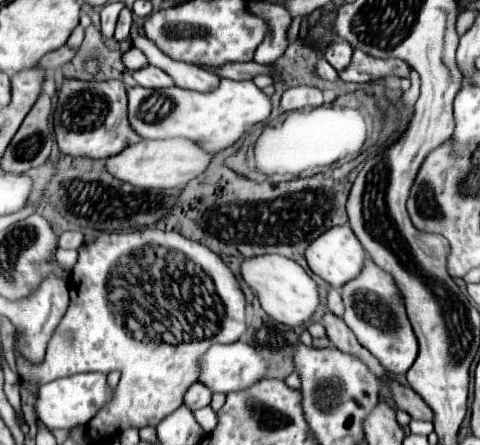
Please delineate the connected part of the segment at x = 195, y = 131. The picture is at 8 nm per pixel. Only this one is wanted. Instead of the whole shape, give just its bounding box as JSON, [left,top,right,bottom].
[127,79,273,153]

